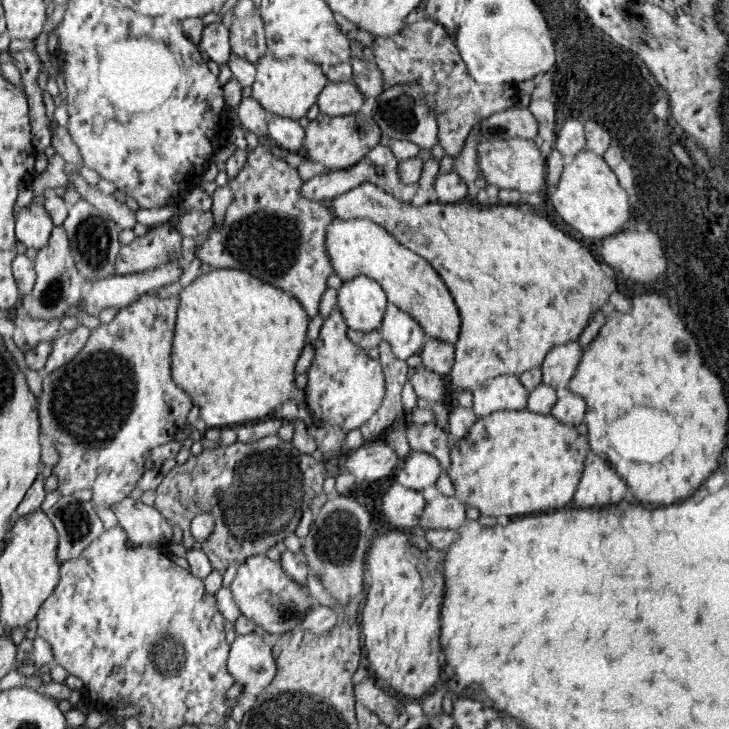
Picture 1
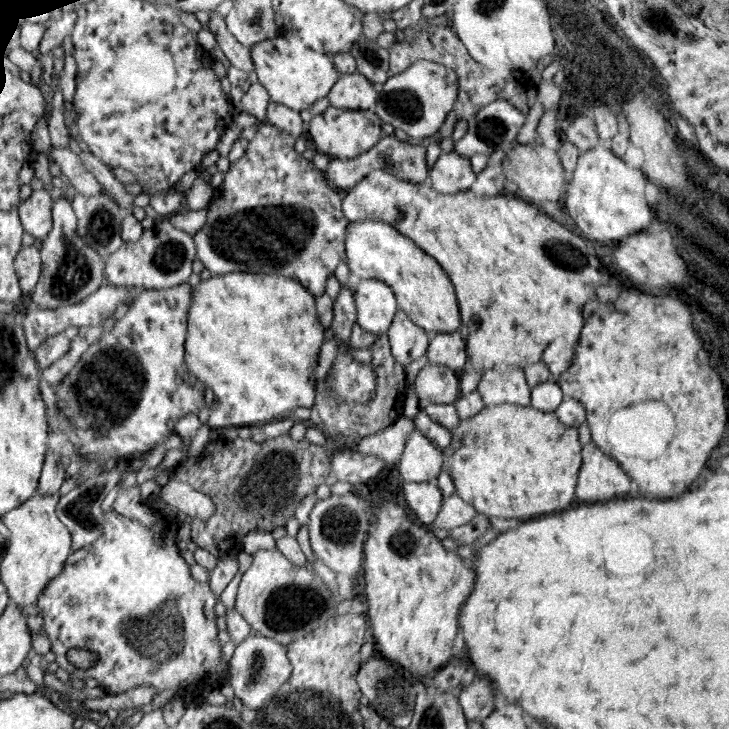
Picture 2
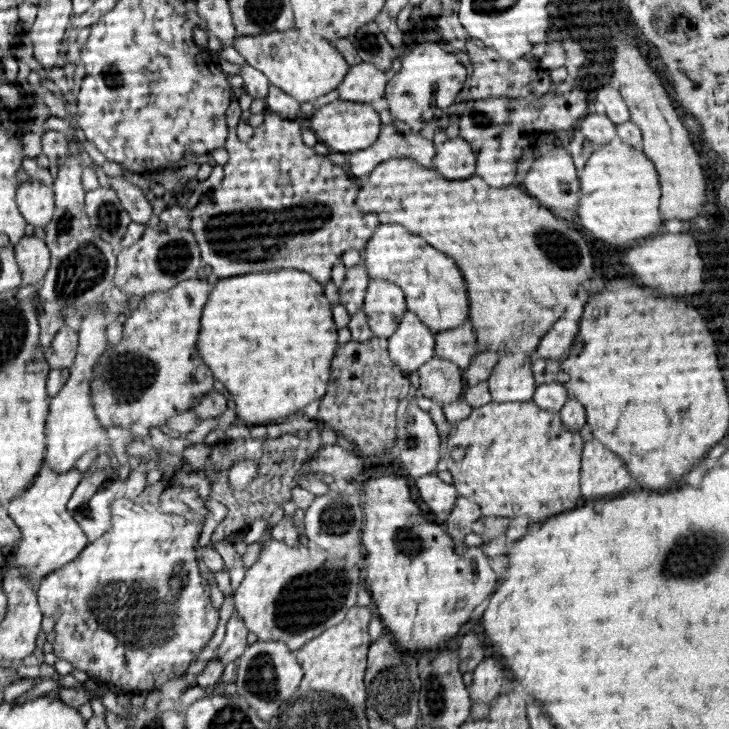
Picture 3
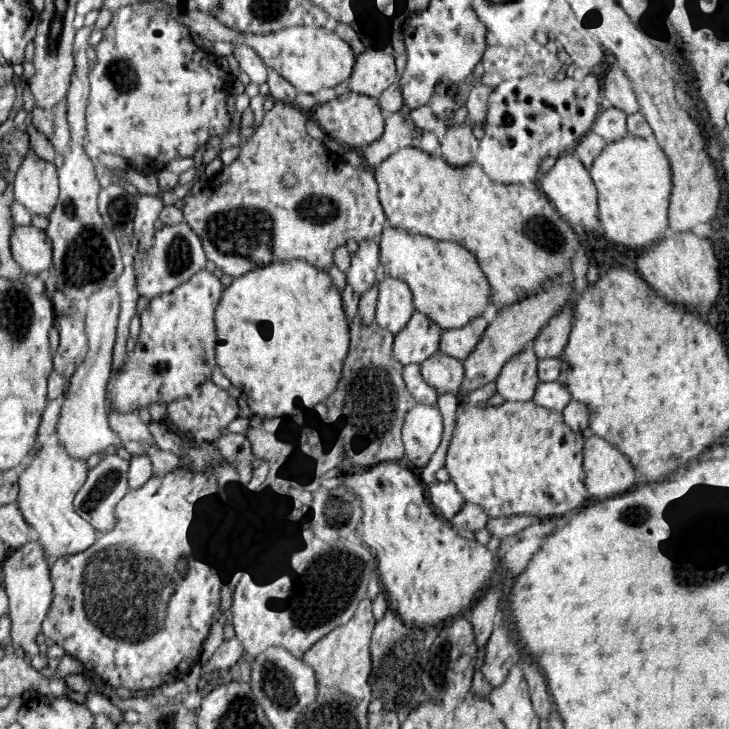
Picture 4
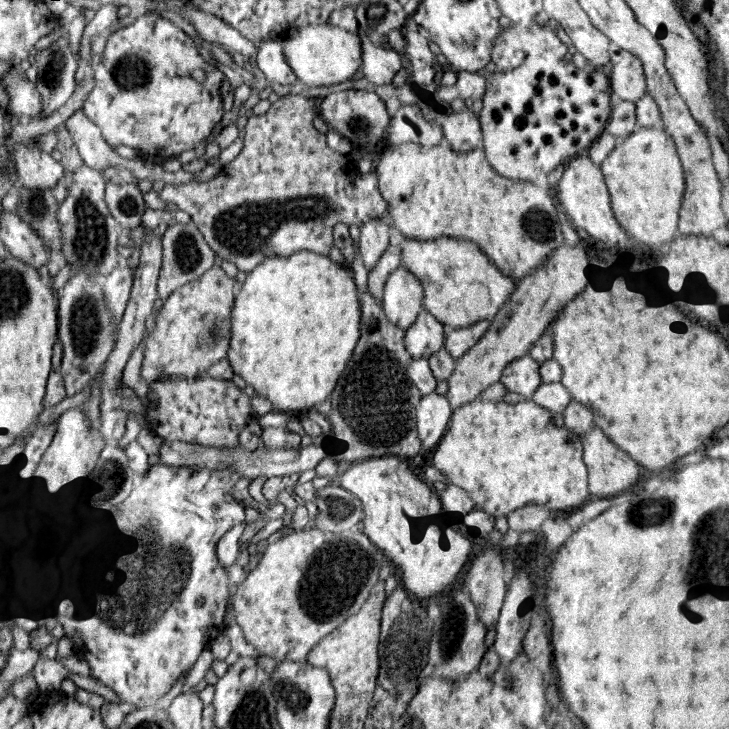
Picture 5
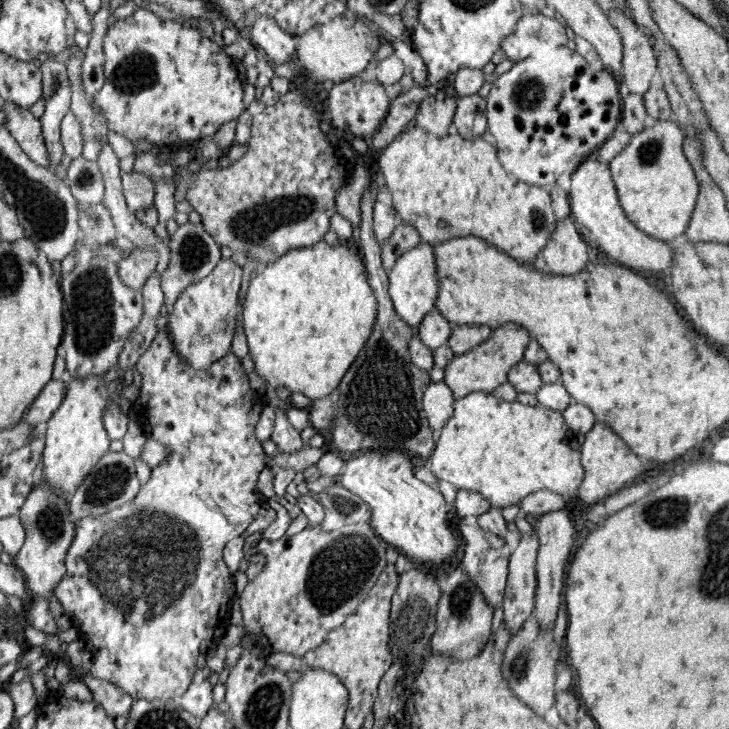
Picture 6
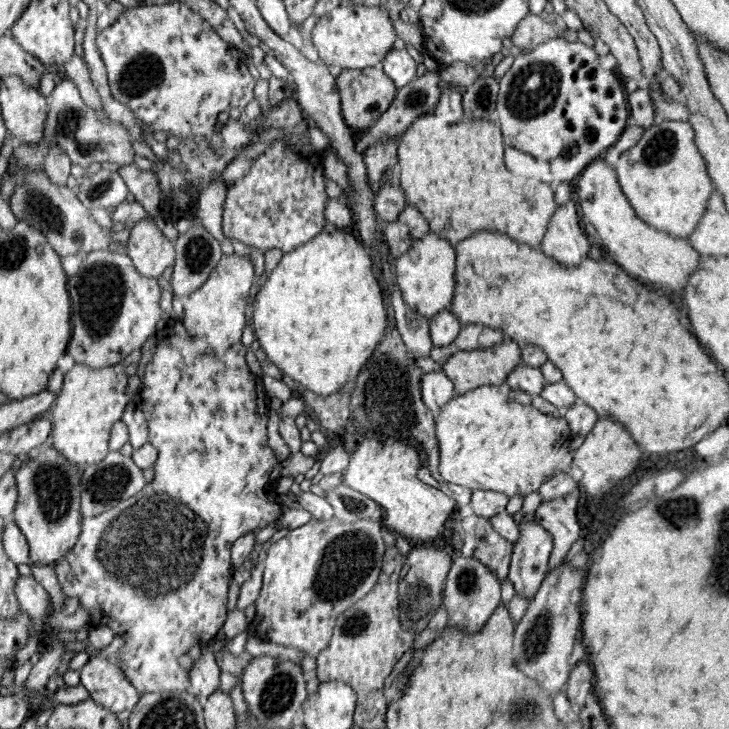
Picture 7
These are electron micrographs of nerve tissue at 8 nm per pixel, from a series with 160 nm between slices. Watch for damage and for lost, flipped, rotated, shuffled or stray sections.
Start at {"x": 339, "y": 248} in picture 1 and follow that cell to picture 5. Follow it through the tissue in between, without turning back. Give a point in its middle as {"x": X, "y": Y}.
{"x": 461, "y": 285}

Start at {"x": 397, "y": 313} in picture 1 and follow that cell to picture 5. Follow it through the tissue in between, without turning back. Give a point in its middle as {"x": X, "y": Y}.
{"x": 428, "y": 335}

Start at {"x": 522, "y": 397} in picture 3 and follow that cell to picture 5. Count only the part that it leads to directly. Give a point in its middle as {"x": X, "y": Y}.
{"x": 524, "y": 377}

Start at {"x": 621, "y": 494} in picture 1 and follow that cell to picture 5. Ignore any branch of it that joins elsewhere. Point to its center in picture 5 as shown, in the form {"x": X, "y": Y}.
{"x": 610, "y": 471}

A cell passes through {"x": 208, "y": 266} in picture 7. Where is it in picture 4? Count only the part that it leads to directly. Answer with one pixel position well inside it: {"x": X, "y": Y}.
{"x": 178, "y": 253}

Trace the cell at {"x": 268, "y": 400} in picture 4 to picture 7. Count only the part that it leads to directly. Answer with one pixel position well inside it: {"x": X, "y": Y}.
{"x": 321, "y": 314}

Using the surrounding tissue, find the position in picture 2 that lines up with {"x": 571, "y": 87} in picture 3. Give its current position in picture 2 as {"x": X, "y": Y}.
{"x": 571, "y": 87}

